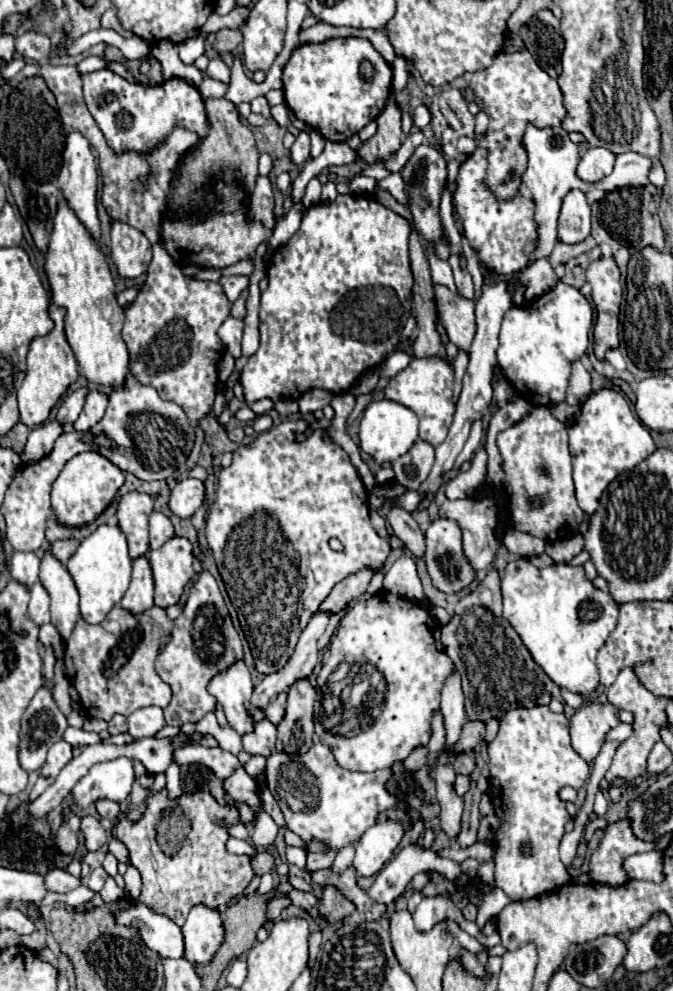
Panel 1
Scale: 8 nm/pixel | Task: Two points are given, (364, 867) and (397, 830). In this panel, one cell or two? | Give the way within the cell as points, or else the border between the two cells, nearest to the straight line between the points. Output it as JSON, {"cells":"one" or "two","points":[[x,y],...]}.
{"cells":"one","points":[[387,834]]}

